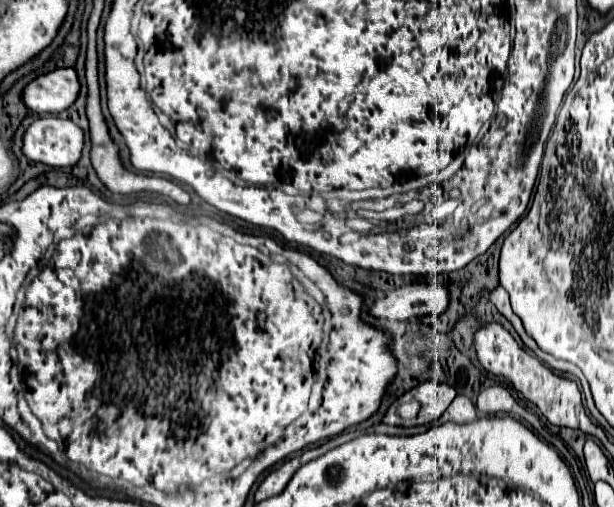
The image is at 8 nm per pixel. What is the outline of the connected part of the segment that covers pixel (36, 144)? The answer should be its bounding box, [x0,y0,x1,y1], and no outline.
[22,115,82,167]

